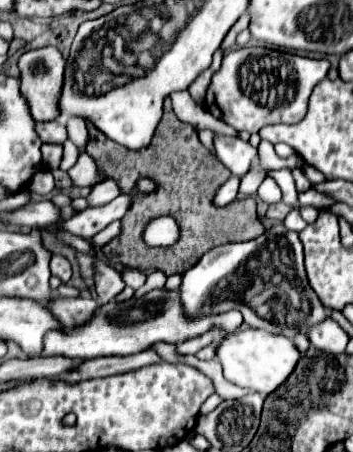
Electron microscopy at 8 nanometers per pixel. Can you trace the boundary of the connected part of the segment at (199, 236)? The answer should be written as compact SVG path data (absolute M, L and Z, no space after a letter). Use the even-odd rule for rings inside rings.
M165 99L163 103L163 117L157 125L151 143L143 149L131 151L127 147L121 147L119 143L107 139L91 121L85 119L85 123L89 129L89 143L85 147L85 153L89 153L95 159L97 169L107 179L111 177L119 185L119 191L123 195L133 193L137 187L137 179L141 177L147 177L155 183L155 191L147 195L135 195L125 217L121 219L121 233L101 247L107 259L121 263L129 269L163 271L169 277L175 273L185 273L201 259L205 251L209 251L209 247L233 241L249 241L261 235L261 231L265 231L255 213L255 199L237 199L225 207L213 205L217 187L225 183L231 177L231 173L219 159L213 159L209 151L201 145L197 129L177 119L169 99ZM159 215L175 217L181 227L179 243L175 243L169 249L151 249L141 239L141 231L147 225L147 221Z

